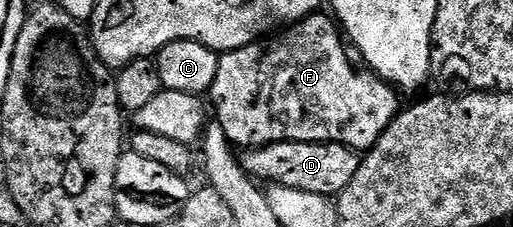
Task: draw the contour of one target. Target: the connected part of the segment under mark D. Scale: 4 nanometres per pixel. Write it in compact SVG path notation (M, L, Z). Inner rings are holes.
M281 141L271 145L261 145L259 149L247 149L241 154L242 170L255 182L273 183L284 188L308 192L327 199L337 198L338 194L356 179L362 157L359 150L331 141Z

